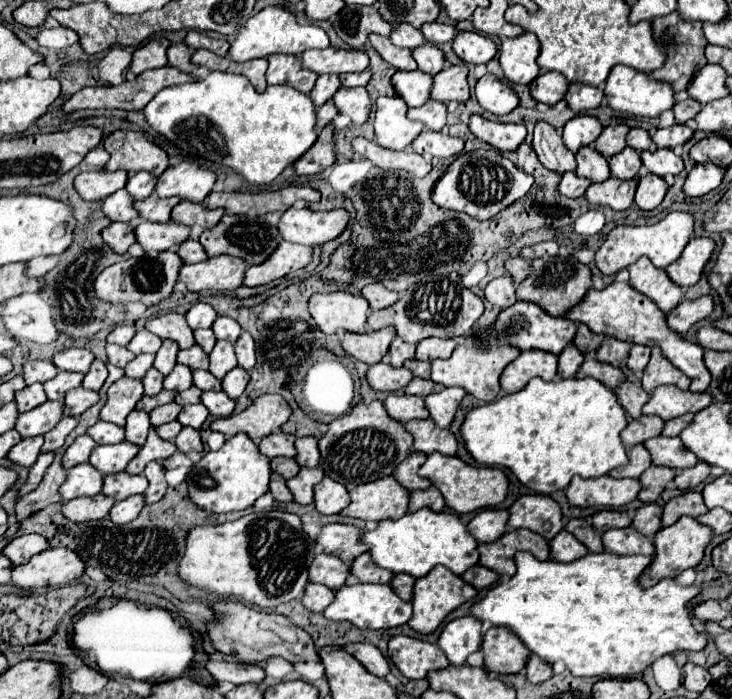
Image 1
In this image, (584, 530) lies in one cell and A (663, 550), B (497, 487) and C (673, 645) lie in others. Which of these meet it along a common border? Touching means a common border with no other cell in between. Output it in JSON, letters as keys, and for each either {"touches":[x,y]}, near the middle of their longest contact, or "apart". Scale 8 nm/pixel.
{"A":"apart","B":"apart","C":{"touches":[596,552]}}

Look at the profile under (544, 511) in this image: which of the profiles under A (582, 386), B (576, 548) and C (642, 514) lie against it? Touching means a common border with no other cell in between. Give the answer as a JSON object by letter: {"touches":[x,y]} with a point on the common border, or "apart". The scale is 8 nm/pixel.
{"A":{"touches":[541,493]},"B":{"touches":[557,533]},"C":"apart"}

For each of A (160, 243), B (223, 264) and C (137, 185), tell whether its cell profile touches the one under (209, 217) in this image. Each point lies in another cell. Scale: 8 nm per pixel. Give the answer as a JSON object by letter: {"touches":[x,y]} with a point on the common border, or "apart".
{"A":{"touches":[180,223]},"B":"apart","C":"apart"}

